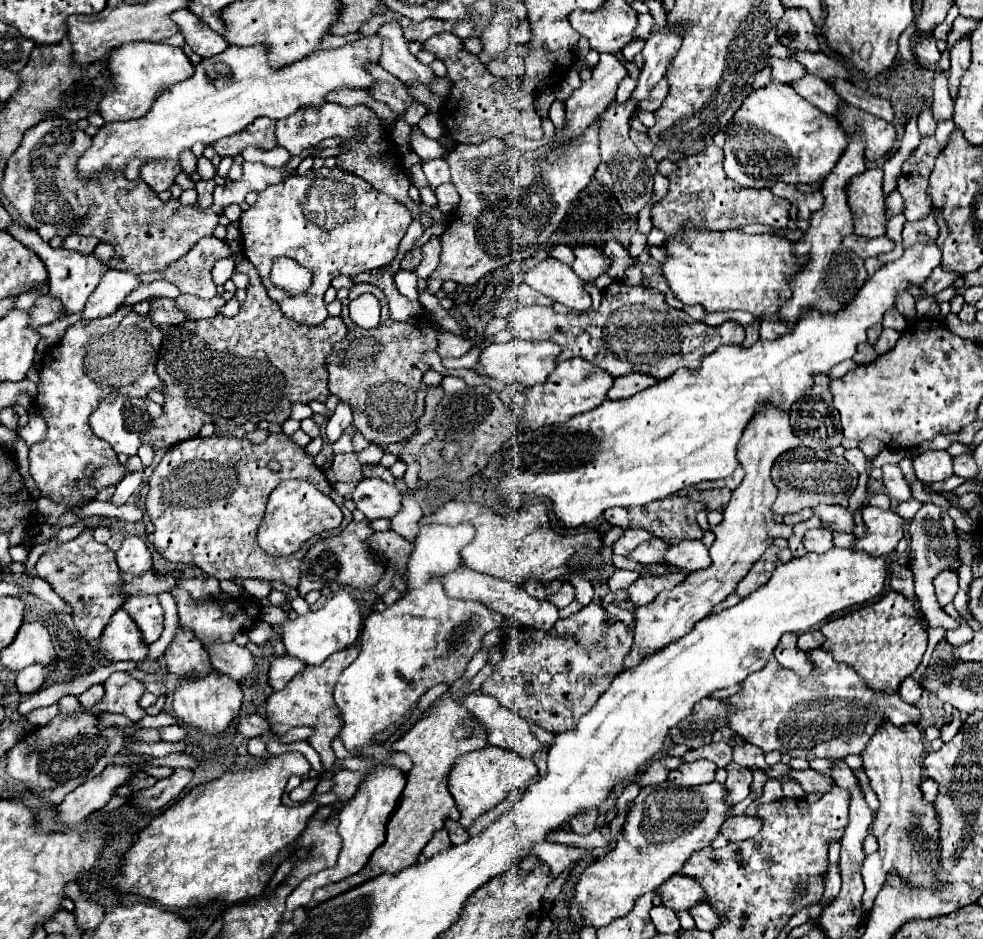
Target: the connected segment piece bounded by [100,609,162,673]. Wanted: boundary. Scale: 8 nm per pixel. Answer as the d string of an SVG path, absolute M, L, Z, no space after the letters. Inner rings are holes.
M118 609L116 615L112 615L110 625L100 635L100 651L108 661L134 661L138 663L138 669L146 673L162 669L160 659L148 657L148 645L134 619L124 609Z

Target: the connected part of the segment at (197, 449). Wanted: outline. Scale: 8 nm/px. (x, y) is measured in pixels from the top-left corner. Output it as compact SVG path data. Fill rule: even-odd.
M270 433L264 443L252 445L246 439L238 437L192 437L188 441L182 441L166 451L160 465L150 475L150 491L146 497L146 511L150 515L150 521L154 523L154 549L168 561L180 561L180 563L192 563L204 569L208 575L216 579L278 579L284 585L296 589L300 583L300 561L306 551L300 549L300 553L294 553L292 557L284 557L280 561L272 561L256 543L256 529L264 517L266 501L272 489L284 481L284 479L306 479L312 485L316 485L322 493L326 493L344 513L344 521L338 529L328 531L324 537L340 533L350 521L352 513L344 507L344 497L340 497L334 487L326 481L324 473L318 465L314 465L314 457L304 451L304 447L296 445L288 435L284 433ZM270 461L280 463L280 471L270 469Z

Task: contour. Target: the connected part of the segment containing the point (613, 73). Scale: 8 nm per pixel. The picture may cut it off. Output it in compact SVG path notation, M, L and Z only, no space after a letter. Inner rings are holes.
M600 54L598 65L592 69L592 77L582 81L566 101L568 123L564 131L556 135L556 141L568 141L568 129L584 129L584 125L590 125L600 113L604 113L616 97L618 83L626 79L626 75L624 61L618 61L612 54Z

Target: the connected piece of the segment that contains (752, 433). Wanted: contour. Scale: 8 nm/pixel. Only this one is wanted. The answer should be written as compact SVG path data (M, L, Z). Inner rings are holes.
M760 409L756 419L750 421L748 429L744 429L742 439L738 443L738 461L744 467L746 475L738 489L732 491L732 499L724 511L724 521L712 527L716 539L710 547L712 565L708 569L700 569L688 573L688 577L670 591L658 593L658 597L636 611L636 629L634 629L634 645L632 653L624 659L624 669L632 665L632 661L640 661L644 653L652 653L652 649L662 649L664 645L684 637L692 625L710 615L710 609L724 601L726 595L734 593L740 579L750 571L750 567L760 559L760 555L772 545L772 537L792 537L792 525L776 523L772 519L772 503L776 501L778 489L770 479L770 469L774 461L788 449L796 449L800 439L792 433L788 423L788 413L780 409Z

